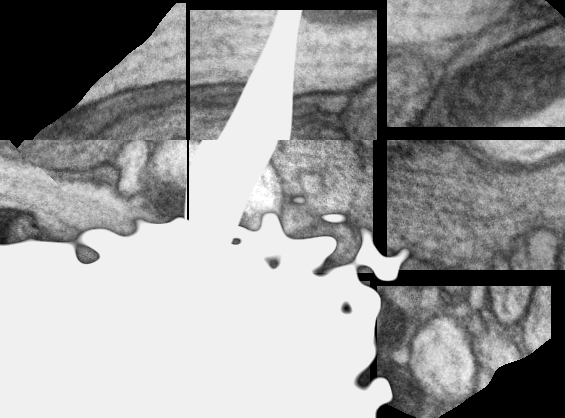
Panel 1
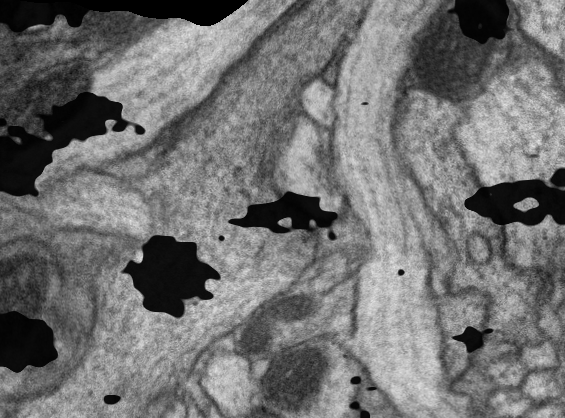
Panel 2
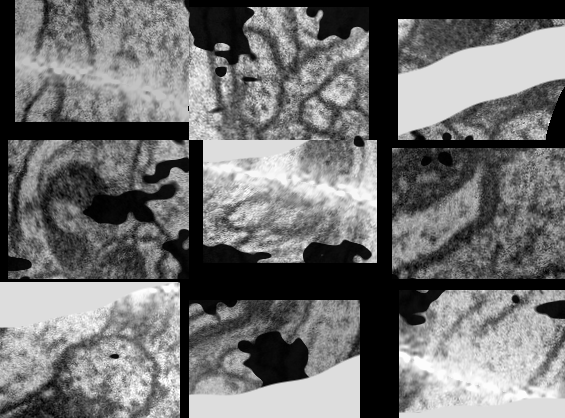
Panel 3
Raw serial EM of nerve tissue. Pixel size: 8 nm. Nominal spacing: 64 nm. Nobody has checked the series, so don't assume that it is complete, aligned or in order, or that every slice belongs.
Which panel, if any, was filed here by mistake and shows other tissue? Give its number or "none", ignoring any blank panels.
none

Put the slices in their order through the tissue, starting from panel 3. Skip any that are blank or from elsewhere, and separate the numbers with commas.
3, 1, 2

